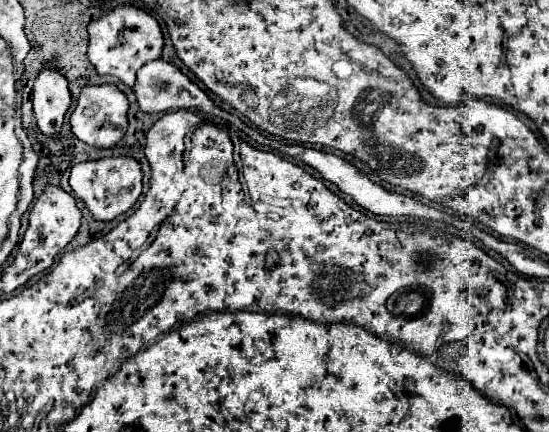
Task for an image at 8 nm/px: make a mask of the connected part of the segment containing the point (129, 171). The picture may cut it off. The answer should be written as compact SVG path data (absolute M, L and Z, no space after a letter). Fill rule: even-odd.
M119 155L119 157L103 157L95 161L77 163L71 169L69 185L73 187L75 195L87 205L87 209L93 213L95 219L111 221L135 205L135 201L141 195L141 179L143 173L139 161L129 155Z

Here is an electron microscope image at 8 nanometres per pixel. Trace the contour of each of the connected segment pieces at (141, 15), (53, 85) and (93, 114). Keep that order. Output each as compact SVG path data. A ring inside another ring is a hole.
M129 3L117 5L109 13L91 21L87 25L87 33L89 33L87 57L95 65L97 73L99 75L113 75L129 87L135 83L135 73L147 61L159 59L161 49L163 49L163 33L159 29L159 23L155 21L155 17L151 17L143 9L137 9Z
M47 65L39 71L33 83L33 113L39 129L45 135L57 135L63 125L63 117L71 105L67 79L59 69Z
M87 85L81 89L77 105L71 111L71 131L87 145L113 147L117 145L127 129L127 97L115 85Z

